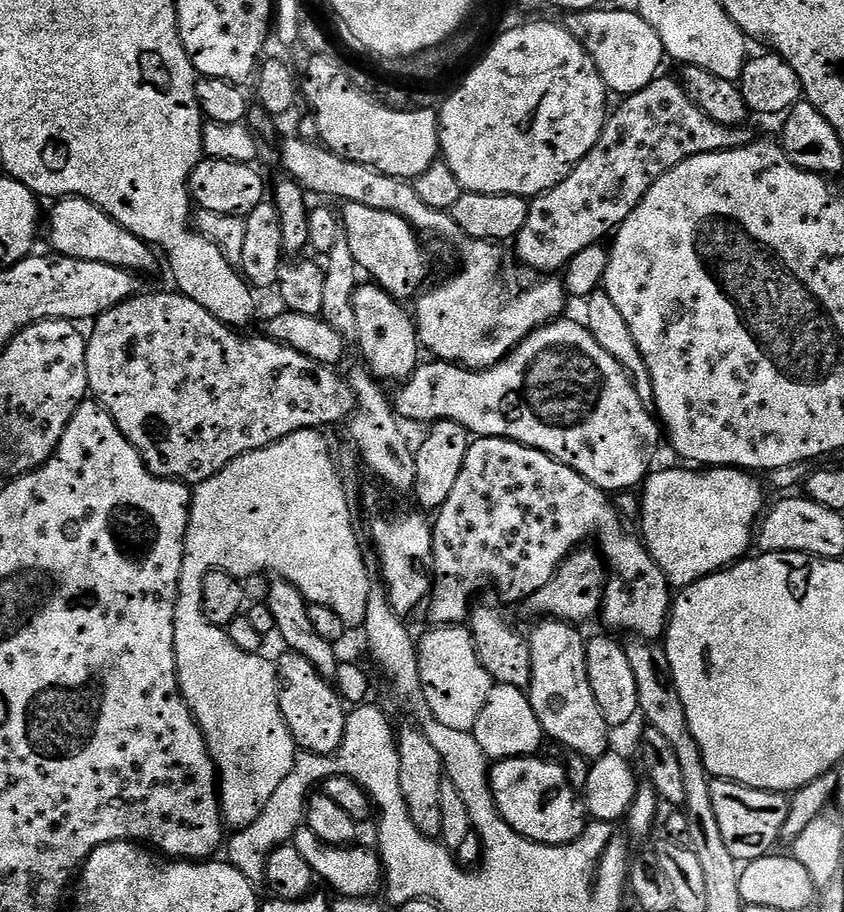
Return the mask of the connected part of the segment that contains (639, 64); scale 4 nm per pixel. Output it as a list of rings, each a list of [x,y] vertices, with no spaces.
[[[608,11],[573,12],[567,17],[566,27],[590,54],[594,66],[598,66],[609,93],[617,92],[617,97],[627,98],[661,75],[660,63],[666,60],[666,53],[662,38],[658,38],[654,26],[640,17],[639,11]]]

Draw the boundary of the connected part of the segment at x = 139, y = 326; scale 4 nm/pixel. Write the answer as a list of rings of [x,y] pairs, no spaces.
[[[171,291],[172,292],[148,292],[145,294],[145,296],[143,296],[143,294],[137,294],[131,296],[126,302],[122,302],[118,306],[114,306],[110,310],[100,313],[99,316],[95,317],[94,323],[91,325],[91,327],[93,326],[92,333],[87,333],[86,343],[84,346],[84,349],[86,350],[86,374],[88,375],[89,393],[91,393],[91,395],[94,397],[96,403],[102,405],[102,407],[105,408],[106,411],[108,411],[114,418],[114,422],[118,426],[120,433],[122,433],[123,436],[125,436],[125,438],[127,438],[128,441],[130,441],[131,444],[133,444],[133,446],[138,449],[141,458],[144,460],[144,463],[147,464],[148,469],[151,470],[153,474],[162,477],[163,480],[178,480],[189,486],[195,486],[197,484],[201,484],[202,482],[206,482],[210,478],[214,478],[214,474],[218,474],[221,472],[221,470],[223,470],[223,468],[230,466],[230,462],[234,462],[239,456],[246,455],[247,452],[262,450],[266,446],[270,446],[274,442],[278,442],[282,438],[286,438],[294,432],[300,432],[302,429],[315,428],[318,430],[323,428],[322,426],[328,426],[342,420],[344,422],[348,417],[351,417],[355,410],[356,399],[347,381],[342,376],[339,377],[335,373],[337,371],[333,367],[316,363],[313,359],[308,358],[306,354],[298,354],[298,350],[294,350],[290,346],[280,344],[277,340],[269,340],[267,335],[260,334],[260,336],[252,337],[244,336],[248,334],[241,334],[239,331],[237,331],[237,329],[228,327],[227,324],[224,324],[218,318],[214,318],[214,314],[210,314],[210,310],[206,310],[202,306],[198,306],[198,302],[194,302],[190,298],[181,296],[179,291]]]

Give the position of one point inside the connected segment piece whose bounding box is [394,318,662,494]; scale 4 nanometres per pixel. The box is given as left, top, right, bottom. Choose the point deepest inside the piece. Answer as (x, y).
(558, 391)

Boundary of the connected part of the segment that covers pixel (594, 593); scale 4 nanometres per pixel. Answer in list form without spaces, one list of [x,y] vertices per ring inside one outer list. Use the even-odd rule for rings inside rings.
[[[584,546],[566,557],[558,566],[554,578],[550,578],[542,590],[526,597],[522,601],[522,608],[535,618],[563,620],[565,624],[580,626],[583,620],[590,619],[595,612],[597,615],[601,609],[605,583],[606,564],[601,553],[596,550],[591,552],[588,546]]]

